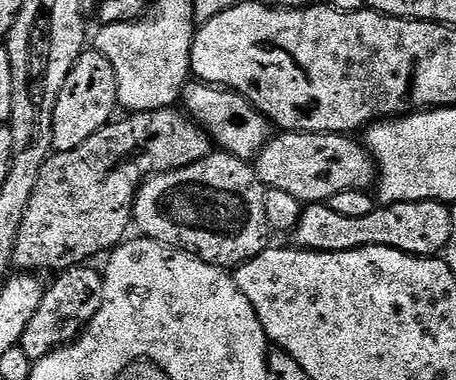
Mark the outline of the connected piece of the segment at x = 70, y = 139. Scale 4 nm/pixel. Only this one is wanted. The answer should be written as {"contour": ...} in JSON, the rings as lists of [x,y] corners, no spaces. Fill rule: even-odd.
{"contour":[[[93,49],[83,50],[64,81],[64,89],[60,89],[60,97],[56,97],[56,109],[52,117],[54,151],[71,151],[84,145],[84,141],[88,141],[92,133],[96,133],[115,118],[117,107],[116,73],[112,73],[108,57]]]}

